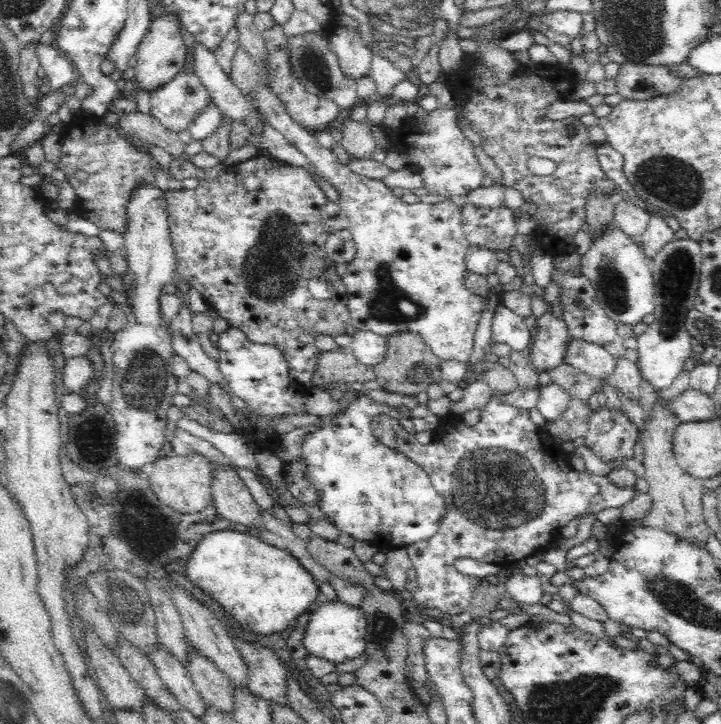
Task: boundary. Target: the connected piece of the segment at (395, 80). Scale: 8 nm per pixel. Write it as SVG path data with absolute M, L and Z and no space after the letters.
M373 52L372 54L371 76L376 83L376 98L387 100L388 105L392 104L394 102L392 99L394 87L408 80L408 75L397 70L389 60L382 58L379 54Z

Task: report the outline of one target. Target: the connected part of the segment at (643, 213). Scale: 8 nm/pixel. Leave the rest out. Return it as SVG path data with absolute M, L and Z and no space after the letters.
M616 199L613 222L624 231L624 234L637 239L645 233L649 220L649 210L644 210L628 200Z

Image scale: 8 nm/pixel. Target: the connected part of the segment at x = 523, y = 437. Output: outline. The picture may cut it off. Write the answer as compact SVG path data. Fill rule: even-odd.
M492 394L490 402L480 408L480 420L473 426L465 426L460 417L456 421L454 413L435 419L433 440L425 445L420 444L414 432L407 431L395 418L378 415L371 422L373 435L378 441L420 465L429 474L433 487L445 500L447 514L437 534L429 540L409 545L405 550L418 573L415 580L418 589L413 592L414 598L426 608L437 608L451 616L468 610L470 599L481 582L480 578L466 577L458 572L454 566L456 560L472 558L506 569L519 560L549 549L554 540L560 538L561 529L574 518L582 519L593 512L598 515L600 511L621 508L636 492L634 486L616 486L607 476L599 476L587 470L576 471L568 463L568 457L563 459L563 469L559 470L550 454L558 452L560 444L556 443L548 431L530 420L528 410L501 402L502 395L504 394Z

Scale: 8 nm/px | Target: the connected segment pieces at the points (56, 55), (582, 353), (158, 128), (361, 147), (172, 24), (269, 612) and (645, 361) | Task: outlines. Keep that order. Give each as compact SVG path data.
M39 43L38 59L40 59L40 65L47 74L46 79L54 91L64 84L70 84L78 77L72 62L51 45L44 46Z
M570 338L564 362L589 374L595 382L612 378L617 364L617 360L604 349L603 345L576 338Z
M131 110L129 113L124 112L116 125L118 129L134 137L138 143L152 142L173 157L183 156L185 143L180 141L178 132L164 128L152 115Z
M343 116L340 124L342 132L341 144L351 156L351 158L372 159L375 150L379 148L374 141L370 125L366 122L354 122Z
M170 12L165 16L156 17L151 22L149 32L145 35L145 38L142 40L137 51L135 75L130 83L129 93L137 92L138 88L142 90L142 92L154 93L157 90L156 88L160 88L160 86L168 84L176 74L183 71L188 56L188 50L182 39L181 25L179 18L177 18L173 12Z
M227 529L208 534L190 554L190 560L186 564L186 577L204 594L216 600L226 614L238 622L238 626L264 636L293 626L298 616L309 610L310 604L320 594L318 582L291 553L266 543L265 536L259 538L248 535L244 530Z
M677 239L666 243L656 256L649 260L656 285L656 306L653 310L655 321L646 332L637 337L638 359L636 364L640 376L656 390L667 389L680 371L684 362L690 358L695 340L685 326L688 310L695 308L695 298L700 282L702 262L701 246L692 239Z

